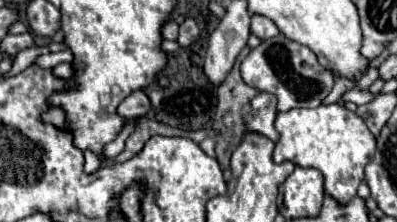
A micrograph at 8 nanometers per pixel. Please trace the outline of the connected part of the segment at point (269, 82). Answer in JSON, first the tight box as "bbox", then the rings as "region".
{"bbox":[240,35,334,111],"region":[[[284,35],[262,41],[258,47],[250,49],[240,65],[240,75],[246,85],[276,95],[278,111],[288,111],[294,107],[318,107],[334,85],[334,73],[322,69],[316,55],[308,47],[286,39]]]}

